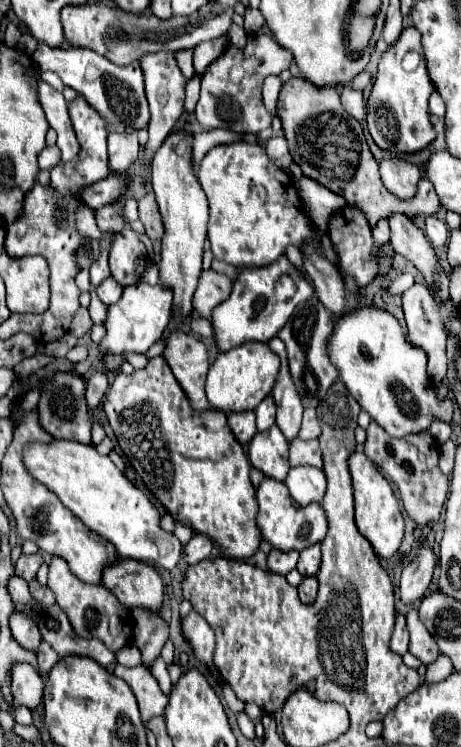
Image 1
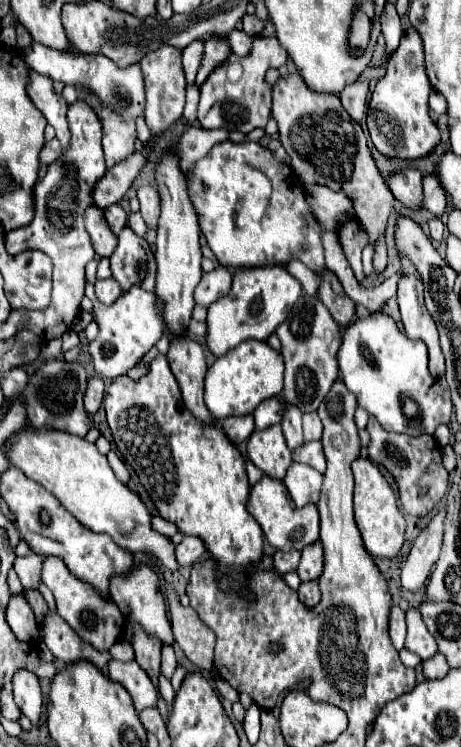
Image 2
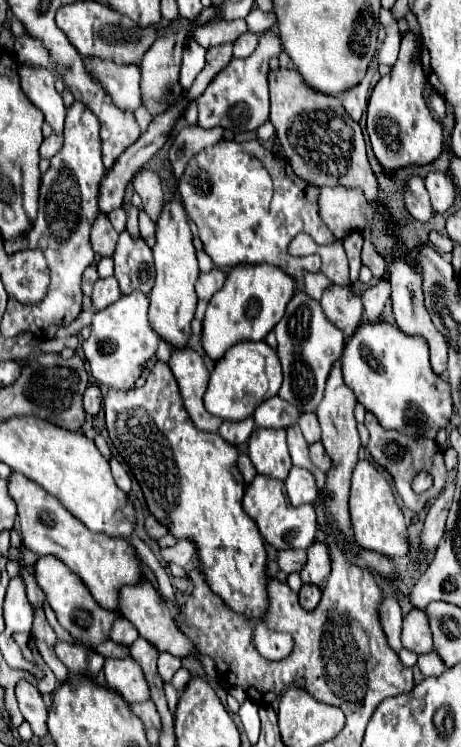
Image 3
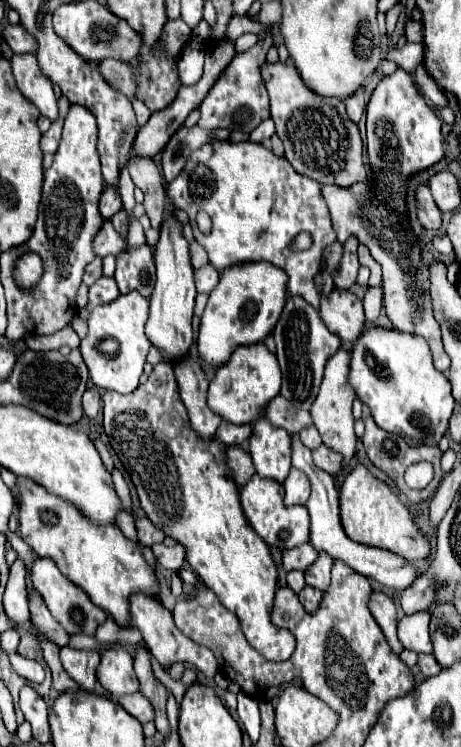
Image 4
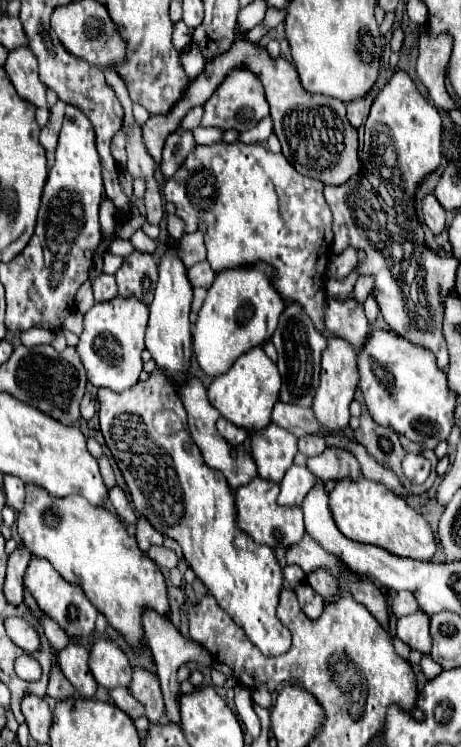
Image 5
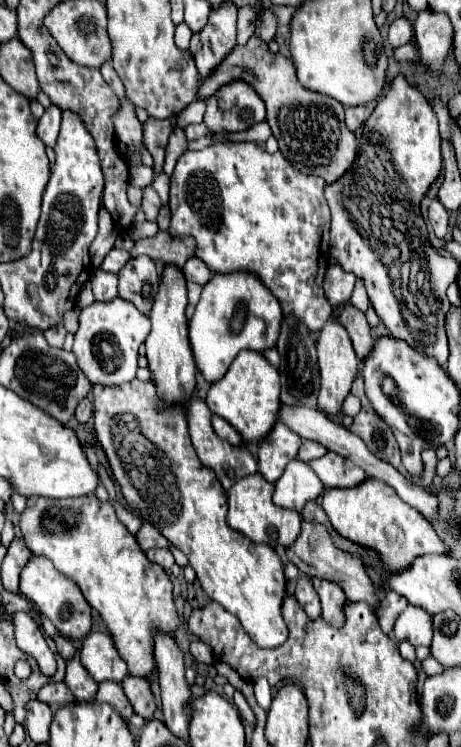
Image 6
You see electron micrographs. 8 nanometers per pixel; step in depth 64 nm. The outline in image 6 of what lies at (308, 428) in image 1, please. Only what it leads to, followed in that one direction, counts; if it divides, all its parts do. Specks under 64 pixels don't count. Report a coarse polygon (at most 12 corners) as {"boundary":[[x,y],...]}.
{"boundary":[[304,440],[298,452],[302,462],[322,458],[328,448],[314,440]]}

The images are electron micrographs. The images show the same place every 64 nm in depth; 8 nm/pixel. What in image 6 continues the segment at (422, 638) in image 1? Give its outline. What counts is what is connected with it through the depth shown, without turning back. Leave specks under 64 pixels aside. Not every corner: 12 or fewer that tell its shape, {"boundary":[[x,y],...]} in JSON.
{"boundary":[[408,604],[394,624],[396,640],[430,646],[432,616]]}

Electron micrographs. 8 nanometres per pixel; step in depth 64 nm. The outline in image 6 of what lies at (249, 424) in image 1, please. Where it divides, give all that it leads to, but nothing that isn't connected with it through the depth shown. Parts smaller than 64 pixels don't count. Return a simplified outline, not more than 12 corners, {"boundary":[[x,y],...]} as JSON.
{"boundary":[[212,416],[212,428],[222,440],[240,444],[240,434],[224,418]]}

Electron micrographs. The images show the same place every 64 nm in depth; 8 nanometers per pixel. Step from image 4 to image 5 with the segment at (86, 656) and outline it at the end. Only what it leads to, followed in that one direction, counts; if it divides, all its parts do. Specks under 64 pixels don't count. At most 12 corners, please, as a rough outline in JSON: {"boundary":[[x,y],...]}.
{"boundary":[[86,648],[60,650],[62,674],[82,698],[98,684],[90,674]]}

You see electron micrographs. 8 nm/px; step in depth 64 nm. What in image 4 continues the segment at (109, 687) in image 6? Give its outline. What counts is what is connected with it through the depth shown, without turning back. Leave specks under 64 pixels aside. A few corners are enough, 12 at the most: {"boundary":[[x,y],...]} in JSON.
{"boundary":[[124,694],[118,702],[140,722],[154,720],[144,696]]}

